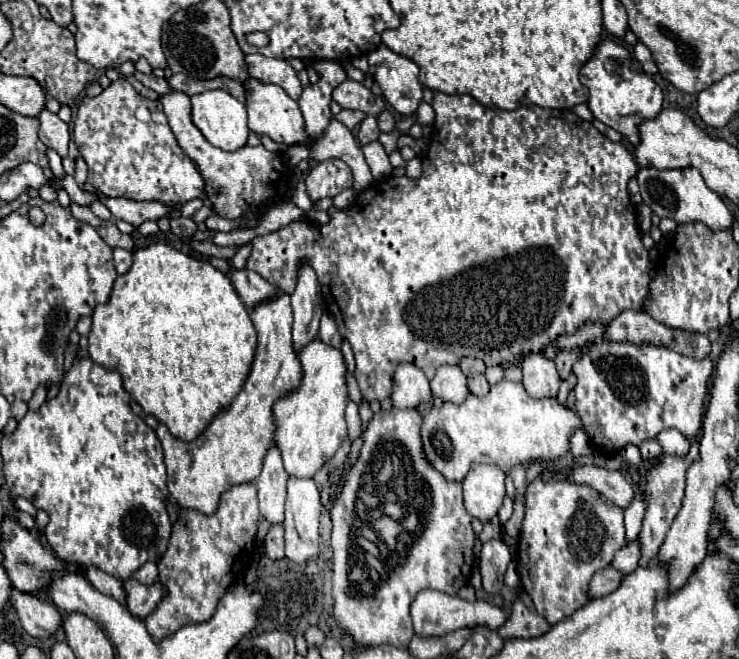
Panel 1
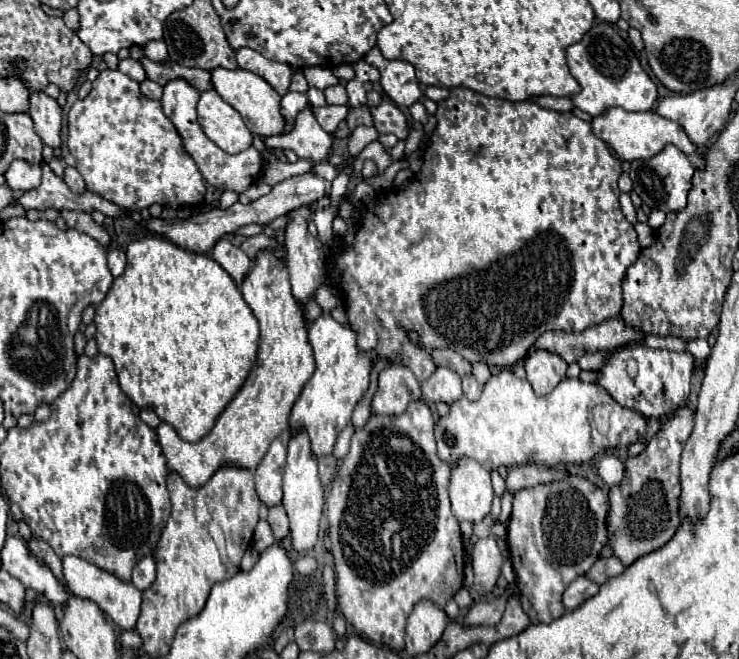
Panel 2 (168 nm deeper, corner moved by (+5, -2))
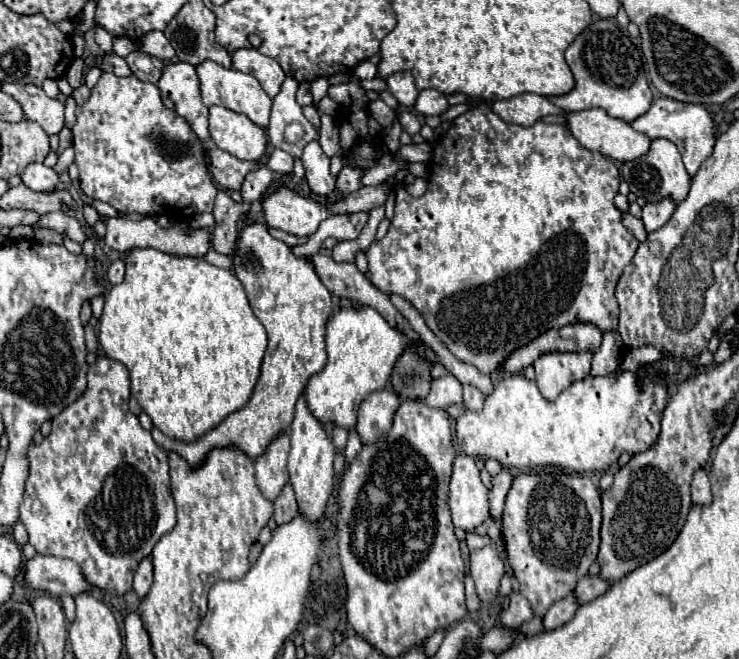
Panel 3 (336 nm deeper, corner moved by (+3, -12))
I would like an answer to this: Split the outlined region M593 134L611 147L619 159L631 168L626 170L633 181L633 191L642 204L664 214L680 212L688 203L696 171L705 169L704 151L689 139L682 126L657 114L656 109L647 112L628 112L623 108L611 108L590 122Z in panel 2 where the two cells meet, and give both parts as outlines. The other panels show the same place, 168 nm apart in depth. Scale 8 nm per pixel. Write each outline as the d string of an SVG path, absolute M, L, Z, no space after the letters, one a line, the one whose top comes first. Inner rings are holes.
M611 108L601 116L593 117L590 123L593 134L611 147L616 156L624 163L629 164L634 160L654 158L664 150L665 146L674 145L687 156L695 171L705 169L705 152L691 142L679 123L660 116L655 108L647 112L628 112L623 108Z
M674 145L665 146L654 158L634 160L630 162L626 170L633 181L633 191L639 195L642 204L646 204L651 210L661 210L664 214L680 212L688 203L688 196L693 188L693 176L695 168L687 156Z

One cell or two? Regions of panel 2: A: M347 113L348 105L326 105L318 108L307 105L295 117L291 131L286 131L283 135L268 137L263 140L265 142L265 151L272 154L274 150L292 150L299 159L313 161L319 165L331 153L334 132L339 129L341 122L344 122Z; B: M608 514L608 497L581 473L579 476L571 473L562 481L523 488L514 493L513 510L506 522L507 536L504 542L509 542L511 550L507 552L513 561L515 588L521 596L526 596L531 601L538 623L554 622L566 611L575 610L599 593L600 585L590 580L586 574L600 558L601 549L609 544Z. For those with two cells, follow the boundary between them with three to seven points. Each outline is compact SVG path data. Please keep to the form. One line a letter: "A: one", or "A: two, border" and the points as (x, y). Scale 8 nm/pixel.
A: two, border (314, 108), (312, 112), (316, 121), (323, 130), (332, 136)
B: two, border (585, 575), (581, 574), (575, 577), (564, 589), (561, 600), (566, 610)

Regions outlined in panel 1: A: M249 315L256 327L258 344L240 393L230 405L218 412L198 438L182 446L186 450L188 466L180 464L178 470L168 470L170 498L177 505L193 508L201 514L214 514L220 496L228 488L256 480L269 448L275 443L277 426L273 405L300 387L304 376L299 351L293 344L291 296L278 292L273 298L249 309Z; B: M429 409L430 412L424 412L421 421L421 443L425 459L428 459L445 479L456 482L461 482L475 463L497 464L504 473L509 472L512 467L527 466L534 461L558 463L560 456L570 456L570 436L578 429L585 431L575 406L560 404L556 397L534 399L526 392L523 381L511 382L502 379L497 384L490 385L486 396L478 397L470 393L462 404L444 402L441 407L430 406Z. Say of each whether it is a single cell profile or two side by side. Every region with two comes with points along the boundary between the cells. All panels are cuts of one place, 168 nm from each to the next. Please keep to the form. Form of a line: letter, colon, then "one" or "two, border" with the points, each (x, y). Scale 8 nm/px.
A: one
B: one

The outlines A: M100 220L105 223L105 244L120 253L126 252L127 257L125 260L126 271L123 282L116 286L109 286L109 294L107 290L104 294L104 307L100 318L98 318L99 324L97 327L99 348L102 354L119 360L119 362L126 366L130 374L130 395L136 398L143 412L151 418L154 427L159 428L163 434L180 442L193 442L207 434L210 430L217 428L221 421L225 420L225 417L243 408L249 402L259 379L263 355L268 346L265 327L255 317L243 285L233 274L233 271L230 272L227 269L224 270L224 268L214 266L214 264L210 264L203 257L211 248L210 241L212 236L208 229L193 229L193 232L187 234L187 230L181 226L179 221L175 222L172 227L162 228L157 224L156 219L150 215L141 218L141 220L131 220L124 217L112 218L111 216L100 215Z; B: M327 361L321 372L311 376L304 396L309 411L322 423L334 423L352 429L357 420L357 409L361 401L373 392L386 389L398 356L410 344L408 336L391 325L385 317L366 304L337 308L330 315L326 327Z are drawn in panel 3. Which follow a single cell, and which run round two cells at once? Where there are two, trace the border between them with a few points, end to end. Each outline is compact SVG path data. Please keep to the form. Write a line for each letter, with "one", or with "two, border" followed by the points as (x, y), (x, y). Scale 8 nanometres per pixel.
A: two, border (127, 253), (133, 247), (149, 246), (174, 255), (202, 257)
B: one

